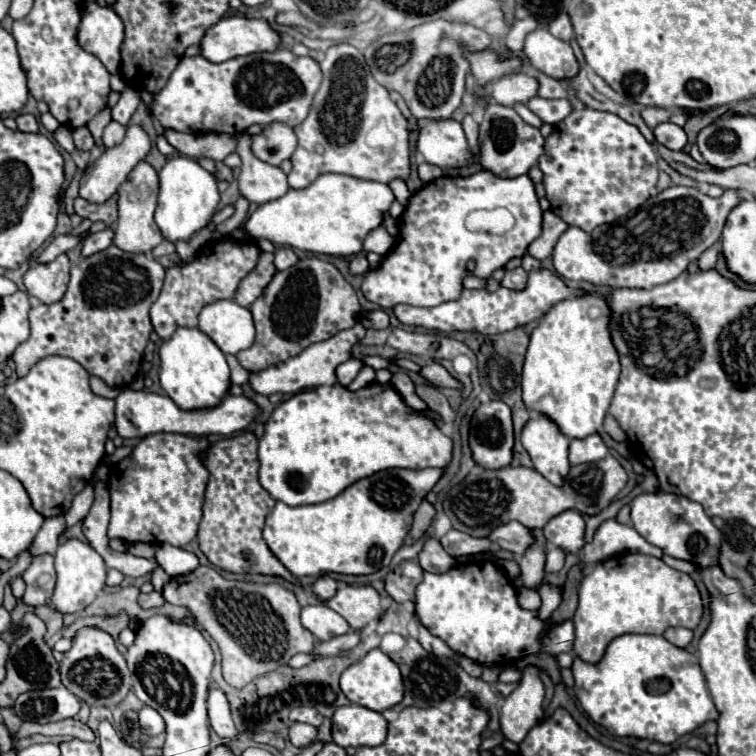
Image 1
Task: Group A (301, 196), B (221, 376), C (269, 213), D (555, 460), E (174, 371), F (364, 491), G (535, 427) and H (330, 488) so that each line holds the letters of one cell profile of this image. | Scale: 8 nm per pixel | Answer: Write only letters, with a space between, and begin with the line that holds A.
A C
B E
D G
F
H

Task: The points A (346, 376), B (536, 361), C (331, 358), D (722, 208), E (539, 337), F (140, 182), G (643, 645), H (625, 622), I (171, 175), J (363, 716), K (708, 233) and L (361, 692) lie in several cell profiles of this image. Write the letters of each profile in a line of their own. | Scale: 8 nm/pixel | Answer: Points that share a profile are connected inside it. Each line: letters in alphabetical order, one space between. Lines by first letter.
A
B E
C
D K
F
G
H
I
J
L

